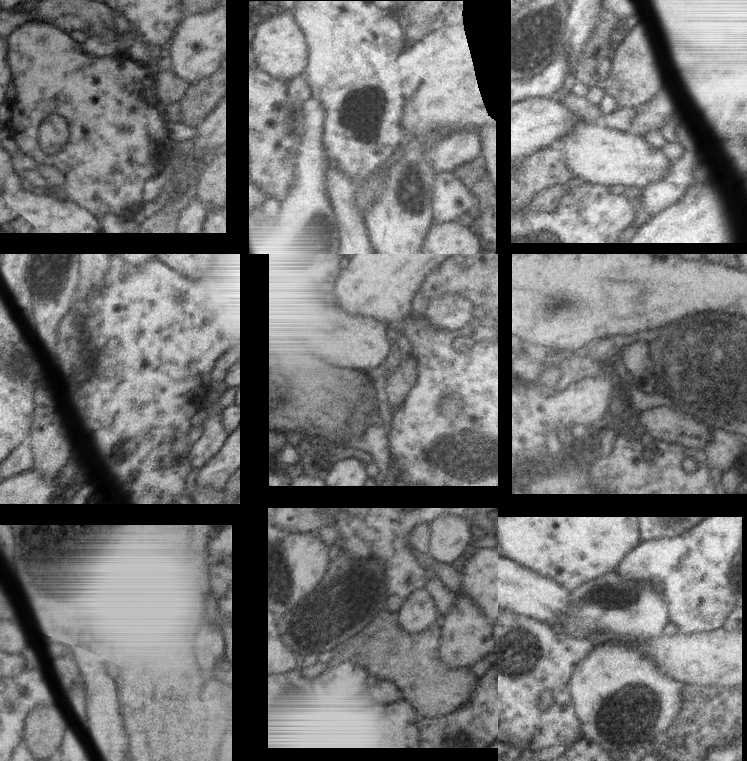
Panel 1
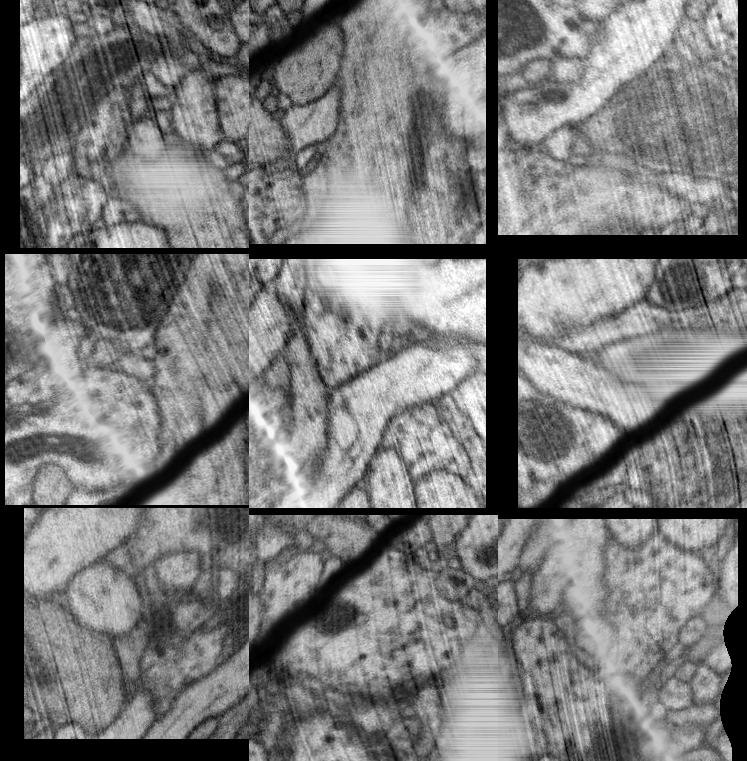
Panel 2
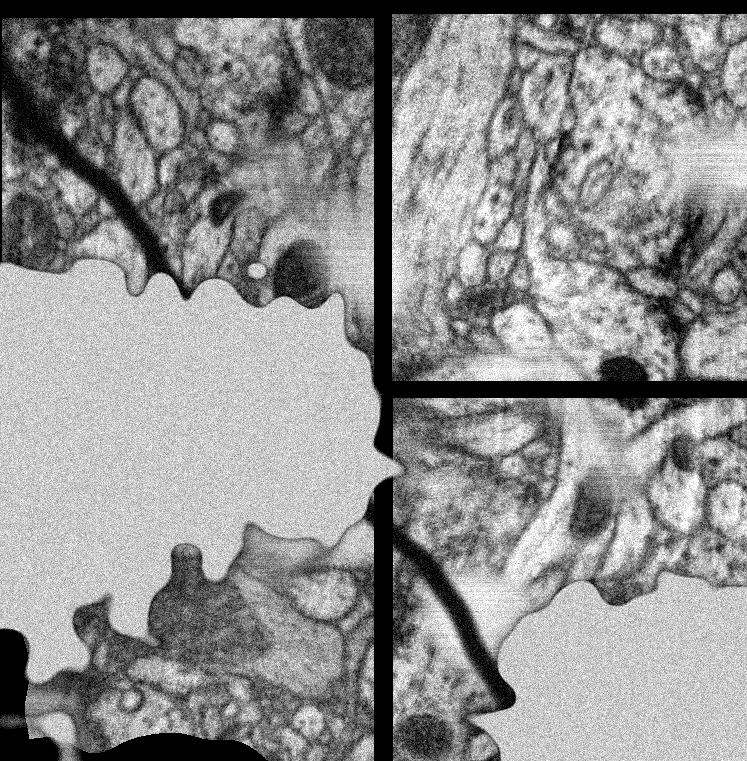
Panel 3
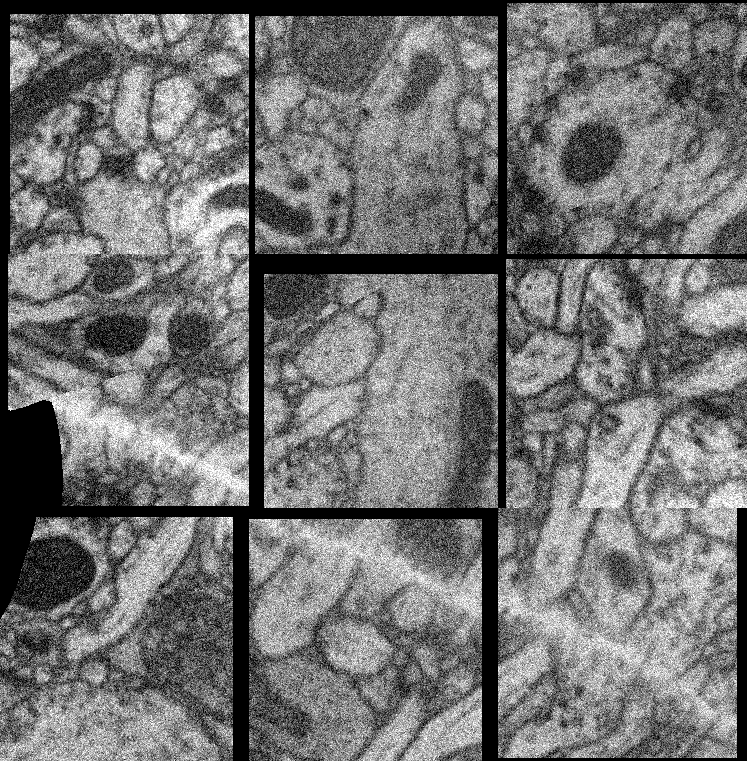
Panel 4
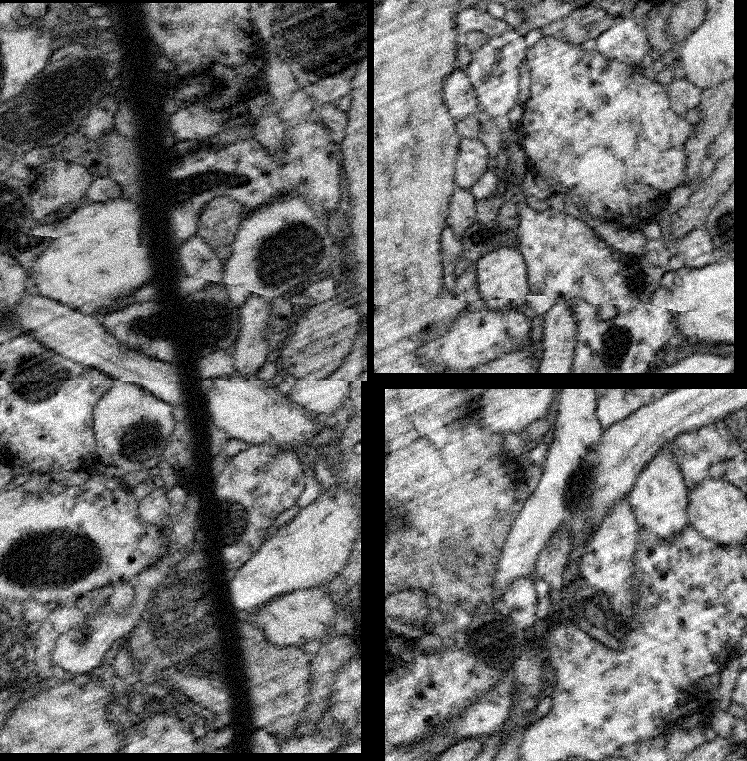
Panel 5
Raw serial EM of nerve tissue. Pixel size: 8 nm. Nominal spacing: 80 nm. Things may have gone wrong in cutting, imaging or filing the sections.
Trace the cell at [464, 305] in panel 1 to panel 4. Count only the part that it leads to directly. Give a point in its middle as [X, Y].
[411, 610]

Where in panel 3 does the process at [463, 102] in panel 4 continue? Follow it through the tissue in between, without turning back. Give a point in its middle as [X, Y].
[505, 127]

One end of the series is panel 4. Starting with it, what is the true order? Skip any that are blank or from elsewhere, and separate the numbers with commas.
4, 2, 5, 3, 1

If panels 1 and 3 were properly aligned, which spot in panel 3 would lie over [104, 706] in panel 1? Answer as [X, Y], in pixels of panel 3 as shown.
[345, 189]

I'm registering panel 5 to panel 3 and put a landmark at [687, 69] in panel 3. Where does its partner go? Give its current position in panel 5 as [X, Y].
[646, 56]

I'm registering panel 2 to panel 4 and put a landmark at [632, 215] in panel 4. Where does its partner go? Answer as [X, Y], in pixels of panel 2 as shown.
[348, 681]

